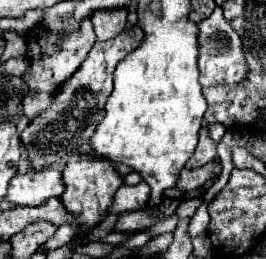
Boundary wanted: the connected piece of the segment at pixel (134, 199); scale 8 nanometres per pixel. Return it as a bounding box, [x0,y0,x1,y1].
[108,181,150,213]

